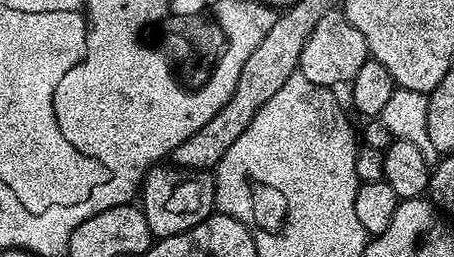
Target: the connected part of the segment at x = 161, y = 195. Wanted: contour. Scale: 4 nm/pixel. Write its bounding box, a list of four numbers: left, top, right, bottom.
[140,166,215,238]

